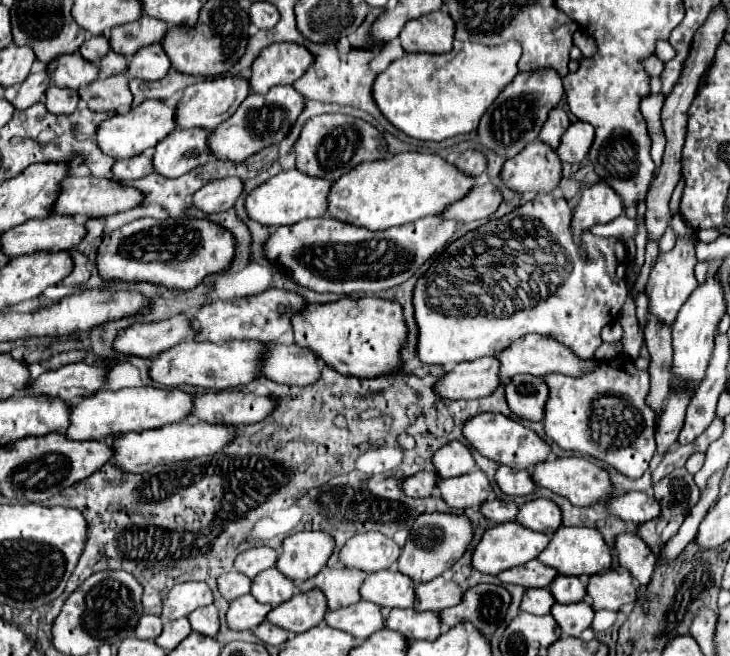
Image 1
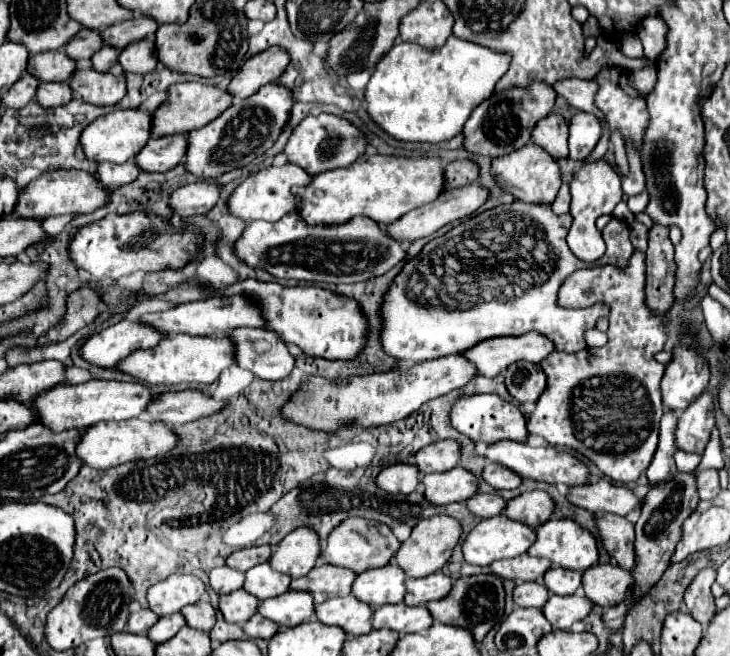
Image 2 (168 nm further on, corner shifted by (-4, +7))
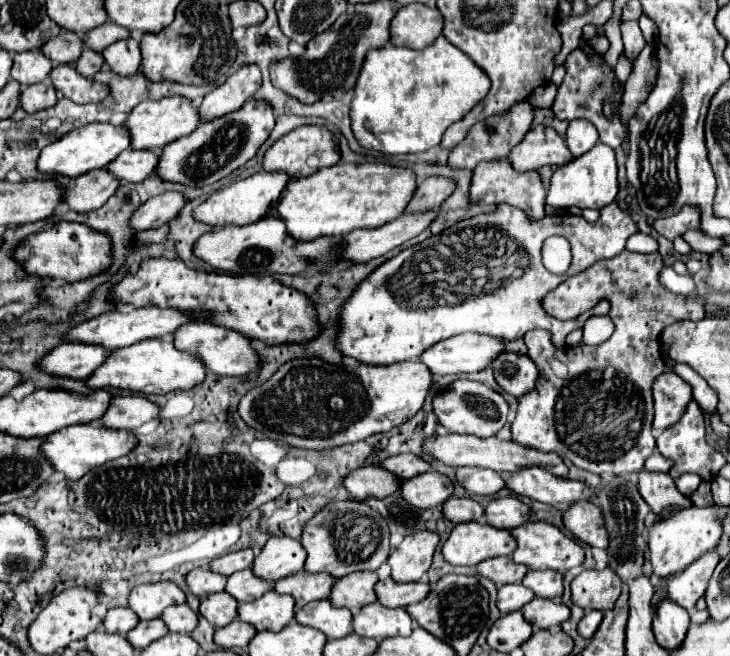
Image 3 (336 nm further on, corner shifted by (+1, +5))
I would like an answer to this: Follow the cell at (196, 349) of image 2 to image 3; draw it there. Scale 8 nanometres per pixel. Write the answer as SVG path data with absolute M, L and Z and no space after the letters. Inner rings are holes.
M170 338L162 340L144 340L136 342L128 348L114 350L110 358L94 370L94 374L86 380L90 388L126 388L144 394L168 394L174 390L190 390L196 384L202 384L208 368L194 354L186 354L176 350Z

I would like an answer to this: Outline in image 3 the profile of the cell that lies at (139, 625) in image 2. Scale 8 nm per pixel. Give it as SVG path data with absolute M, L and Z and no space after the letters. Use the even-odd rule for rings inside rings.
M112 608L112 610L108 610L108 614L104 618L104 630L110 634L126 636L128 630L138 626L138 622L140 622L140 618L136 618L136 614L132 614L132 608Z

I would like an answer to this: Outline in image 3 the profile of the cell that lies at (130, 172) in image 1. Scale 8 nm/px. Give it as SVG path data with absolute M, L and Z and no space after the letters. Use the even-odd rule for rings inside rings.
M108 168L92 170L92 174L76 178L74 188L66 190L64 202L76 212L96 210L118 190L118 186L120 182L116 182L116 178L108 174Z

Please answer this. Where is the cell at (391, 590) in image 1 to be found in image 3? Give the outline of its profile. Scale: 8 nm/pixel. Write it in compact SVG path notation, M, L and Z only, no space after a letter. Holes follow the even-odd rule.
M370 570L348 574L336 580L336 584L332 586L330 600L334 606L342 606L352 612L358 612L362 606L368 606L368 602L378 600L374 590L376 582L378 582L378 574Z

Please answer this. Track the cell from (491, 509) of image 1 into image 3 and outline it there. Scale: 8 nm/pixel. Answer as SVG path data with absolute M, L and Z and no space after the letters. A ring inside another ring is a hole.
M448 498L444 502L444 516L448 520L452 520L454 524L460 522L472 522L472 520L482 520L484 516L484 506L480 502L476 502L474 498Z

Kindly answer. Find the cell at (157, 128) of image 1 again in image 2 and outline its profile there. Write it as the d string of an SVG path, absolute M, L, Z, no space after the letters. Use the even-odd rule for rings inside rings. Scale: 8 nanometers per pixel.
M115 110L111 114L105 114L91 122L81 138L79 144L83 148L83 156L93 162L115 162L123 164L131 160L149 140L151 136L151 112L141 112L141 110Z

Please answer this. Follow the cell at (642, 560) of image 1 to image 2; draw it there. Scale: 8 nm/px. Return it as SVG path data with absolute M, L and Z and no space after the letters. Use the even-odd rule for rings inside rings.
M595 514L595 526L601 536L603 548L625 570L633 568L633 524L617 514Z

